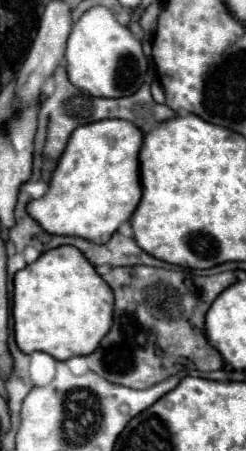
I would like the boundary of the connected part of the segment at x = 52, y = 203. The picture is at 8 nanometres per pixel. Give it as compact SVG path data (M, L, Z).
M101 120L75 128L51 174L47 194L31 200L27 214L49 234L79 236L97 244L109 242L141 200L137 162L141 142L141 130L127 120Z

